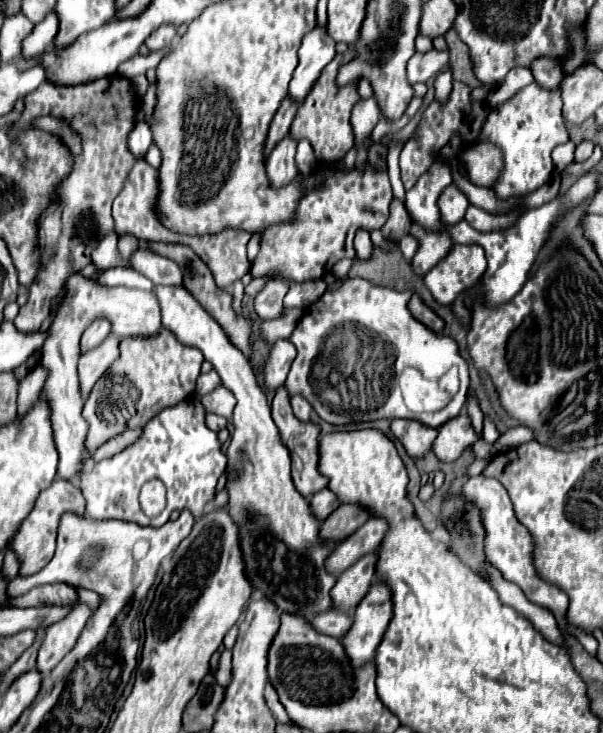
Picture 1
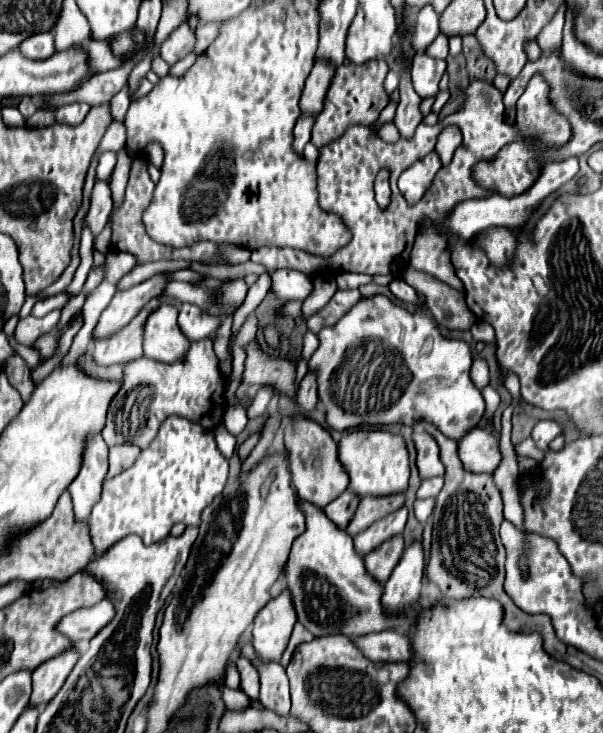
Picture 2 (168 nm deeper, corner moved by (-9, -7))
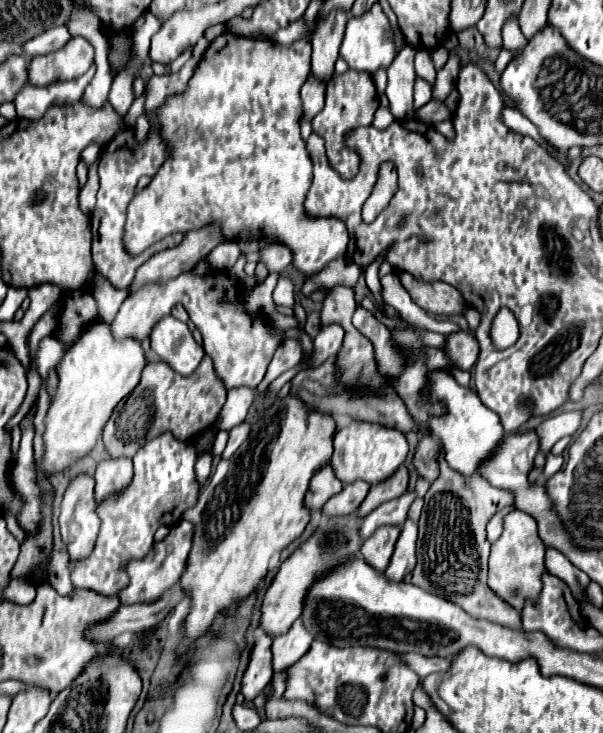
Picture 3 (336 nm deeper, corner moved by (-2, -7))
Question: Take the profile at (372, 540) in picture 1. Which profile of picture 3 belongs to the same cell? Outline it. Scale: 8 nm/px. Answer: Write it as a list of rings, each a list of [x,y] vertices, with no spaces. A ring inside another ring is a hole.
[[[408,490],[404,492],[402,496],[398,496],[396,500],[390,500],[390,502],[384,502],[380,504],[376,510],[372,510],[364,520],[362,520],[362,538],[370,538],[372,532],[378,528],[378,526],[384,526],[384,524],[392,524],[392,526],[402,526],[404,520],[406,520],[406,514],[408,514],[408,508],[410,504],[414,502],[416,498],[416,492],[414,490]]]

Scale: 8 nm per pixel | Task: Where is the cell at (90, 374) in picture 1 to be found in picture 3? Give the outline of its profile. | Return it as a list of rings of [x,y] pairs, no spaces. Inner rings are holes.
[[[202,260],[200,264],[196,264],[192,270],[168,280],[168,282],[148,282],[148,284],[142,284],[138,290],[134,290],[120,306],[116,318],[112,320],[112,332],[118,340],[126,338],[126,336],[132,336],[136,340],[144,340],[152,326],[162,318],[162,316],[168,316],[172,306],[174,304],[182,304],[186,308],[186,312],[190,314],[190,320],[194,322],[194,326],[202,332],[202,338],[204,338],[204,350],[206,354],[212,358],[214,362],[214,368],[216,368],[216,374],[218,378],[222,380],[224,388],[226,390],[232,390],[232,388],[240,388],[240,386],[246,386],[246,388],[252,388],[256,390],[258,384],[262,382],[264,374],[266,374],[266,368],[274,356],[274,352],[278,350],[280,346],[280,340],[270,332],[270,320],[262,314],[254,314],[254,312],[248,312],[242,304],[242,290],[238,290],[236,282],[232,280],[232,276],[224,270],[216,270],[212,268],[206,260]]]

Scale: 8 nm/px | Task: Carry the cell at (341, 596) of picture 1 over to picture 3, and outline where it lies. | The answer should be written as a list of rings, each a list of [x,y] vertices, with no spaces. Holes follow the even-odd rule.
[[[384,526],[384,528],[378,528],[364,544],[362,544],[362,558],[374,566],[376,570],[384,572],[388,562],[390,562],[390,556],[394,552],[394,544],[398,540],[398,534],[400,534],[400,528],[398,526]]]

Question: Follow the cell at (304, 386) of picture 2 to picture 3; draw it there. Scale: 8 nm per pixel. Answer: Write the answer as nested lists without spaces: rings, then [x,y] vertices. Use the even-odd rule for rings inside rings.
[[[328,324],[322,326],[318,336],[314,338],[314,356],[312,356],[312,368],[322,364],[330,354],[336,354],[340,350],[340,344],[344,340],[344,330],[340,324]]]

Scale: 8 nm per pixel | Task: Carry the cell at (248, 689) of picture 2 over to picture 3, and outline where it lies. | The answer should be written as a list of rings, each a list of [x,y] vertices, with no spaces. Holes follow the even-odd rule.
[[[262,632],[258,636],[256,646],[252,648],[250,664],[242,680],[242,694],[246,700],[254,700],[262,692],[262,688],[270,684],[272,680],[272,674],[274,674],[272,672],[272,652],[270,652],[272,640],[274,640],[272,636]]]

